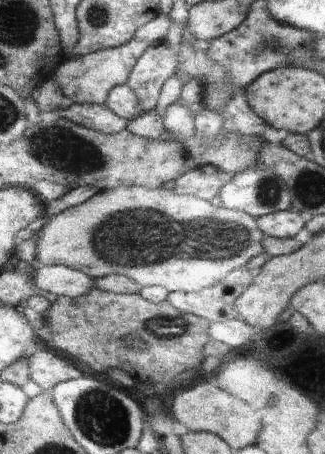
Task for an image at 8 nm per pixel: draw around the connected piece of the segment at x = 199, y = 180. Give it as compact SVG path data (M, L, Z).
M203 166L197 170L185 172L175 182L175 192L177 194L193 194L203 200L211 200L213 196L217 196L219 188L222 188L231 178L233 178L231 172L221 172L215 166Z

